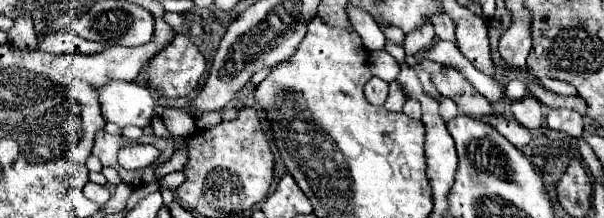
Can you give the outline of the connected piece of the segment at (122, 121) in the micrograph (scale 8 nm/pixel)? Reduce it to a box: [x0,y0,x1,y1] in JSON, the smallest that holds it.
[100,82,156,128]

